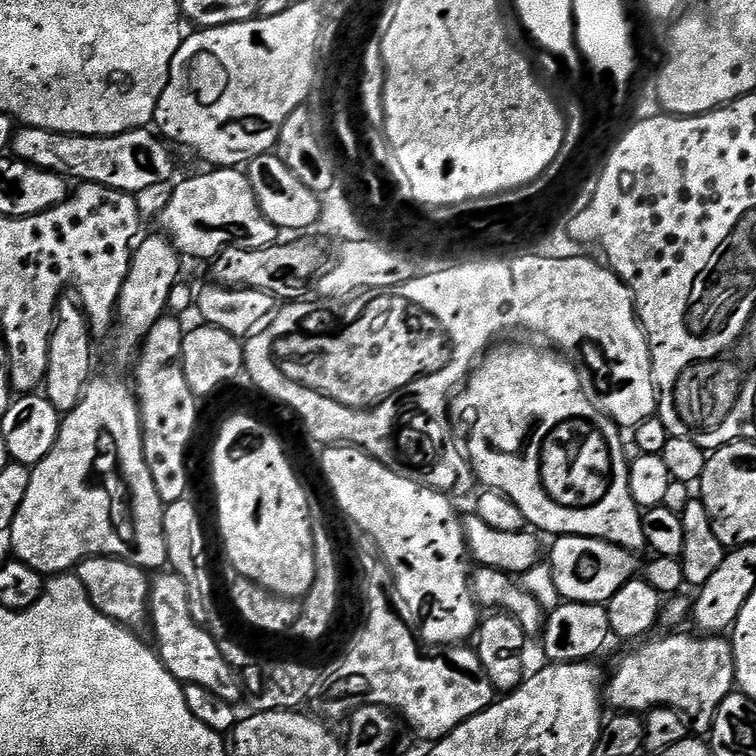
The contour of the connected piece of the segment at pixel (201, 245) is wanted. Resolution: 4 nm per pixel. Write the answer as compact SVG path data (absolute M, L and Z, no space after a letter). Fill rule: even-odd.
M218 167L204 171L208 172L182 181L160 212L159 231L167 235L177 252L211 262L228 248L258 250L277 243L278 230L274 222L262 214L247 171Z

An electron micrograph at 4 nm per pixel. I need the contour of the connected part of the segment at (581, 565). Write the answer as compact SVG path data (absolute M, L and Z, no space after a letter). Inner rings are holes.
M557 536L551 542L550 563L554 586L558 586L565 601L607 605L608 600L637 575L637 553L629 552L621 544L611 544L589 536Z

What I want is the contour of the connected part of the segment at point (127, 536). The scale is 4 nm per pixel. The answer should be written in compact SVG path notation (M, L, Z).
M93 375L88 382L88 391L74 406L72 412L63 417L60 433L46 458L38 462L31 469L30 490L26 490L26 498L22 498L22 506L18 506L18 514L14 518L10 529L12 536L11 555L22 563L30 565L34 570L38 570L40 575L51 578L61 574L68 574L75 569L76 565L89 560L92 556L117 556L134 566L145 570L160 570L168 564L168 547L166 546L166 530L164 529L164 510L166 505L162 498L158 498L158 486L154 486L154 478L150 476L150 466L146 466L146 454L144 453L144 421L140 418L140 402L136 399L136 394L131 383L119 380L116 376Z

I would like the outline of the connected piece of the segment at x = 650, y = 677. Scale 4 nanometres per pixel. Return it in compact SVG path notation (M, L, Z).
M695 635L664 636L650 644L641 643L636 646L641 648L626 653L607 677L607 703L609 700L624 714L647 714L653 708L673 708L688 717L693 733L711 733L720 703L736 688L736 663L732 645L723 635Z

